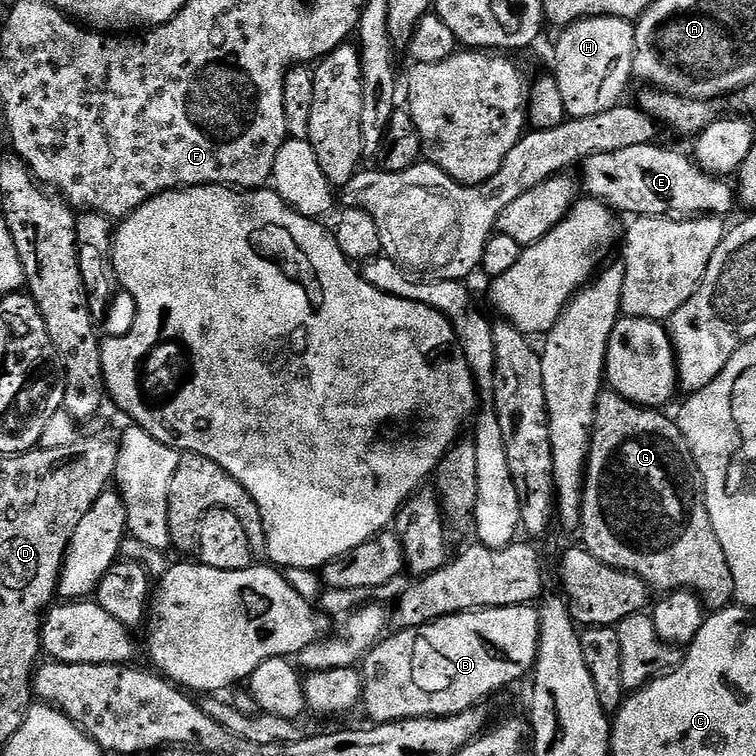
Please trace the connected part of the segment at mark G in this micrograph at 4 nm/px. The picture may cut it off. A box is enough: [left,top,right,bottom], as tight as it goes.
[578,390,736,610]

